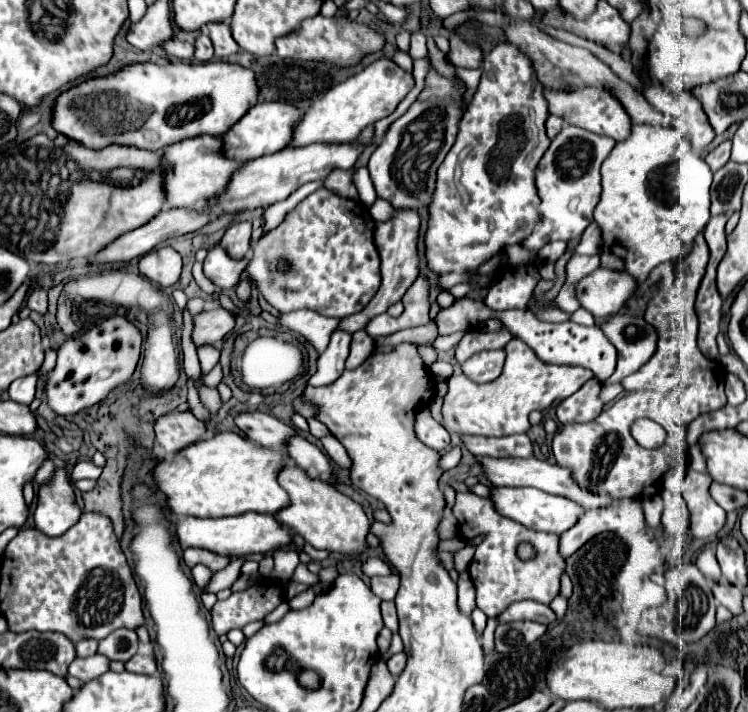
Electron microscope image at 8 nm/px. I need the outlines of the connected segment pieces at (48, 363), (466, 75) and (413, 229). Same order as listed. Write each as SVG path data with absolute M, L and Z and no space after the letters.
M51 348L45 349L45 359L37 375L47 376L56 364L57 353Z
M455 67L457 75L466 84L466 92L464 93L464 105L468 106L472 101L473 95L477 90L482 75L482 70L479 69L465 69Z
M396 208L394 216L388 222L376 222L374 242L376 242L376 248L378 248L378 254L380 254L380 260L382 260L382 286L380 286L378 294L372 298L372 302L362 312L340 320L340 326L338 326L340 330L346 330L346 332L354 334L356 330L362 330L370 318L386 312L388 306L402 300L406 290L418 278L418 252L416 252L418 230L420 230L420 218L418 218L416 210Z

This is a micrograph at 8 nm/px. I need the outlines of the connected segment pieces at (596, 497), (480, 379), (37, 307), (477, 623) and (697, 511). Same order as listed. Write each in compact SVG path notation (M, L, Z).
M476 456L476 460L482 464L486 478L492 482L492 486L532 486L538 488L542 492L548 494L558 494L564 498L570 498L574 502L578 502L582 508L600 508L606 504L612 504L614 500L608 498L606 494L588 494L588 490L580 490L580 486L576 486L576 482L572 482L572 474L568 474L568 470L538 460L538 458L490 458L490 456Z
M504 350L474 354L462 364L462 372L476 384L486 384L486 382L496 380L502 368L504 368Z
M36 288L36 290L32 290L32 294L28 296L28 300L26 300L26 306L30 308L30 310L34 310L34 312L38 312L38 314L46 314L46 310L48 310L48 300L46 300L46 290L42 290L42 288Z
M474 608L470 618L472 618L472 624L474 624L474 628L476 628L476 634L478 634L478 636L482 636L484 626L486 626L486 620L488 620L488 618L486 618L486 614L484 614L480 608Z
M688 470L682 484L682 496L690 508L694 538L716 536L726 524L724 508L720 508L708 494L710 482L712 478L706 472Z

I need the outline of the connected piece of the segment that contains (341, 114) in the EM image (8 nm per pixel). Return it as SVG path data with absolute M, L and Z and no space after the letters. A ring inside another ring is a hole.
M380 58L366 66L362 72L350 76L346 82L340 82L338 86L330 88L322 98L318 98L306 114L296 122L290 148L302 148L314 142L322 144L350 144L358 138L358 134L374 124L376 120L386 118L392 114L398 106L398 102L412 90L414 78L412 74L406 74L402 68L398 68L392 60Z

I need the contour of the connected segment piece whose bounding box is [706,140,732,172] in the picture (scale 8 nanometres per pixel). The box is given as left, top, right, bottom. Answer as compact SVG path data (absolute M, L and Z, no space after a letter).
M730 140L728 142L722 142L718 148L714 148L708 156L706 156L706 162L708 162L708 166L710 166L710 170L712 172L716 172L716 170L720 170L728 160L730 160Z

